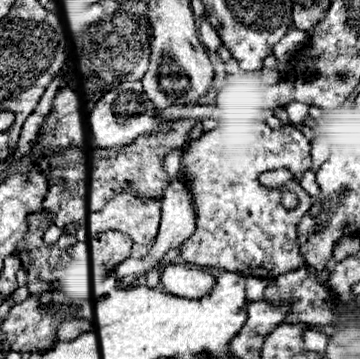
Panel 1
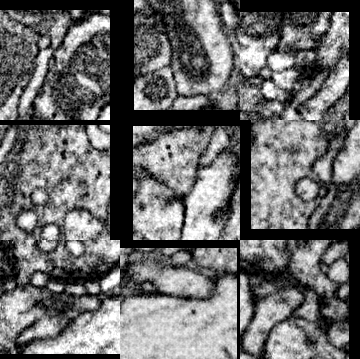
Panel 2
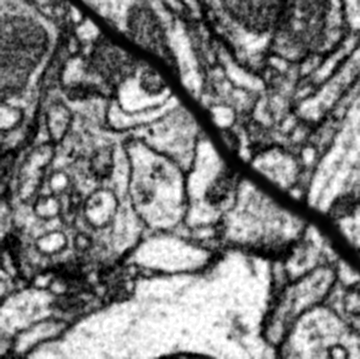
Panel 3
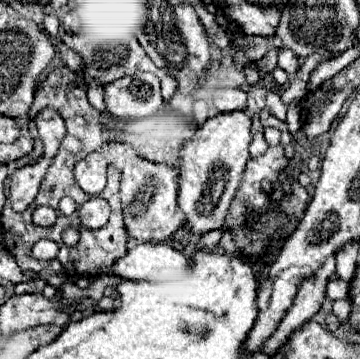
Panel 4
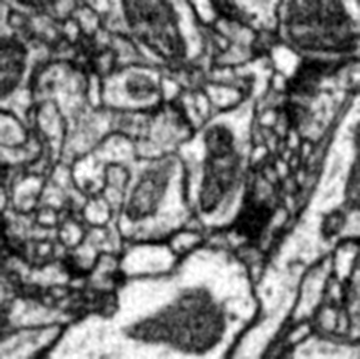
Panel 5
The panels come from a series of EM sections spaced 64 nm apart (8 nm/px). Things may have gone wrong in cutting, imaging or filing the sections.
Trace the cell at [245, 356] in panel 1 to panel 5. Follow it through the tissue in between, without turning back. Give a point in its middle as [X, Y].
[315, 284]

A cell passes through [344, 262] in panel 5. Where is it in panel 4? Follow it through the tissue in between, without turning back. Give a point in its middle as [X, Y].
[347, 257]

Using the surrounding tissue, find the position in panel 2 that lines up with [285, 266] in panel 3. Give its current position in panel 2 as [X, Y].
[262, 279]

